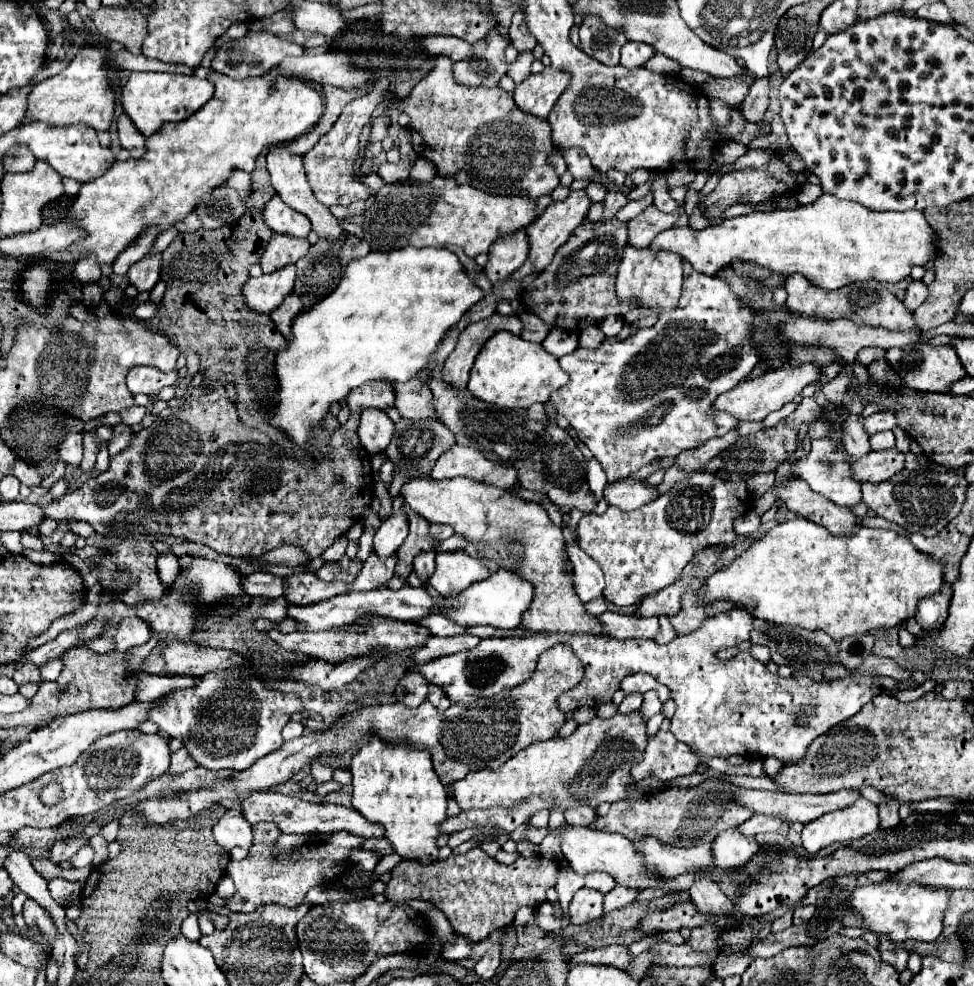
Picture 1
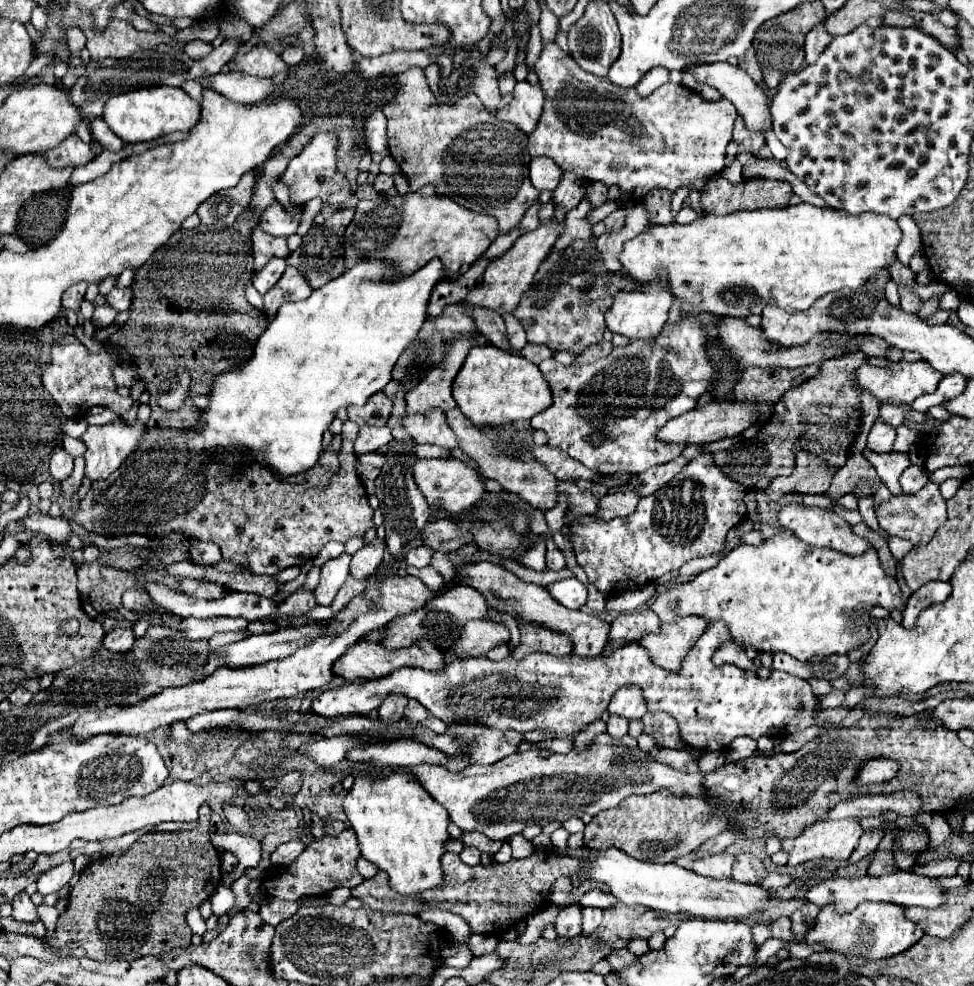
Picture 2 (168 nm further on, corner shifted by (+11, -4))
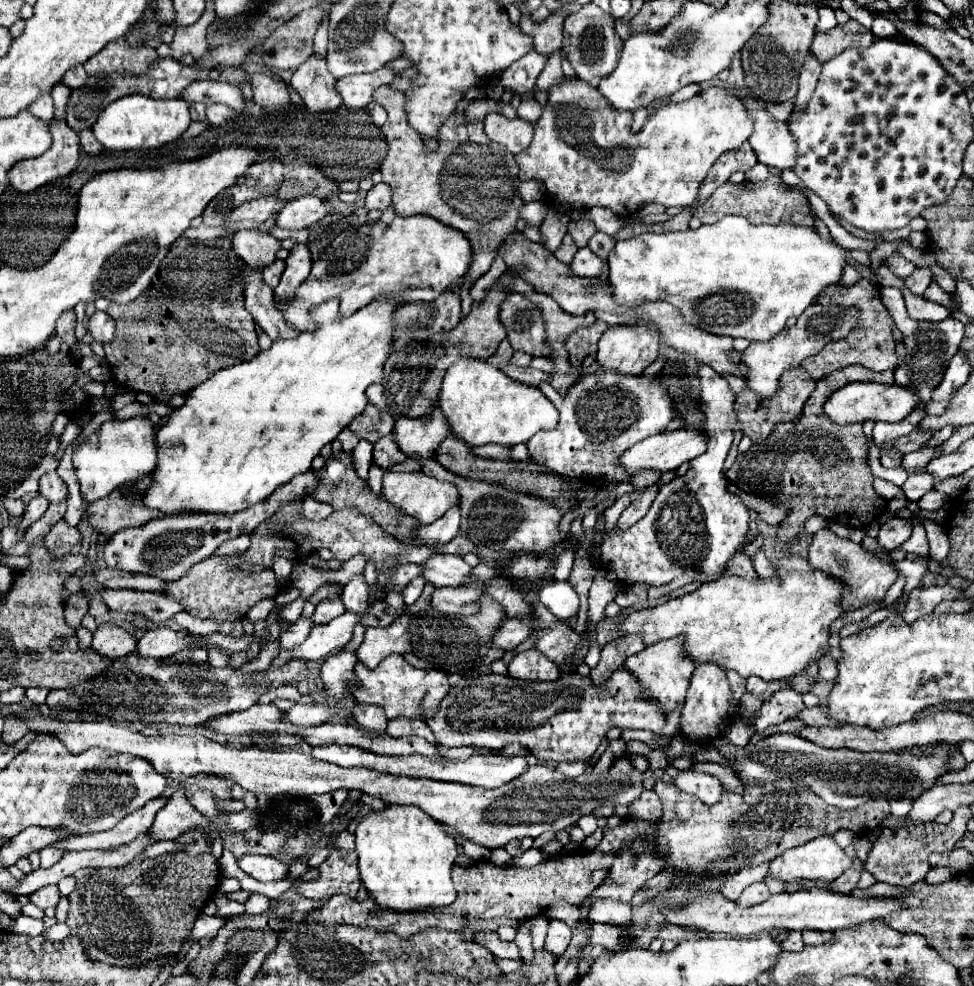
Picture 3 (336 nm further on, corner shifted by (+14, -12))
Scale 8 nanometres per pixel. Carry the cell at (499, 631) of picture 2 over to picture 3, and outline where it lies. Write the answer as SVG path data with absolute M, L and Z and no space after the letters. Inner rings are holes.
M504 620L502 626L492 636L492 646L498 650L514 650L520 642L530 636L530 626L520 624L518 620Z

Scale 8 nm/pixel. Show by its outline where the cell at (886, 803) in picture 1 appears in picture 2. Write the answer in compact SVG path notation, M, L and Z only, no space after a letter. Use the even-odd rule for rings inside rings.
M871 830L871 832L863 832L863 836L861 836L861 840L859 840L859 844L857 844L857 848L855 848L855 852L849 856L849 862L859 862L861 858L865 858L867 854L871 854L871 852L875 852L877 850L877 846L879 846L879 842L881 842L881 838L883 838L883 830Z

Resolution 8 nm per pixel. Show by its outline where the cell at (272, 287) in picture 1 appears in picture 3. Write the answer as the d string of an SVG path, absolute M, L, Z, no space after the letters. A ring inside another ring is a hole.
M276 260L274 264L270 264L270 266L266 266L266 268L262 270L262 282L264 282L266 286L270 286L270 288L276 288L278 282L280 282L282 272L284 272L284 262L282 262L282 260Z

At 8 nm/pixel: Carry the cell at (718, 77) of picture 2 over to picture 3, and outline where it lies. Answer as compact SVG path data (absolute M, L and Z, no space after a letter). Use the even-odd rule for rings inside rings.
M740 98L746 114L752 118L754 130L748 138L758 160L774 168L792 168L796 164L796 144L786 122L776 120L758 100Z

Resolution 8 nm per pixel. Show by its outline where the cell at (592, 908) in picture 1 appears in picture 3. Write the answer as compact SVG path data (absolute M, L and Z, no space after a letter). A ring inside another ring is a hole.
M550 920L550 928L548 928L548 936L546 936L546 946L544 948L548 952L560 956L566 950L570 938L572 938L572 930L570 930L570 926L566 922Z

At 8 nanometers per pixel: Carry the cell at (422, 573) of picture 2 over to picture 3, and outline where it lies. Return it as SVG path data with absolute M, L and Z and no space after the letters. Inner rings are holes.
M416 578L416 580L412 580L412 582L404 588L404 602L406 602L406 606L412 606L412 604L420 598L424 584L426 584L424 578Z

